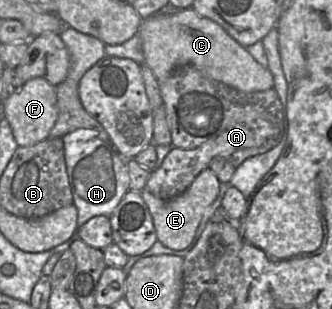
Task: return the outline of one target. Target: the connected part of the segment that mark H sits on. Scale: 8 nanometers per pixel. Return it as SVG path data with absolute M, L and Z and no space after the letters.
M80 128L62 137L67 175L73 202L78 210L78 227L95 216L110 216L129 191L128 161L104 131Z

